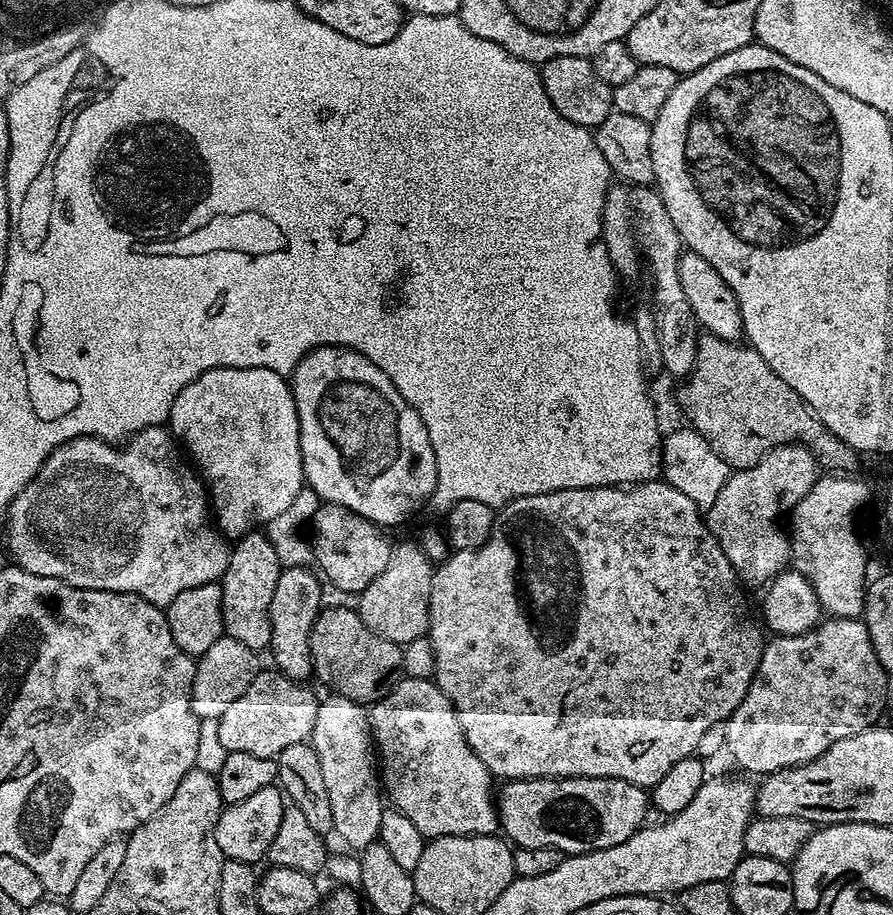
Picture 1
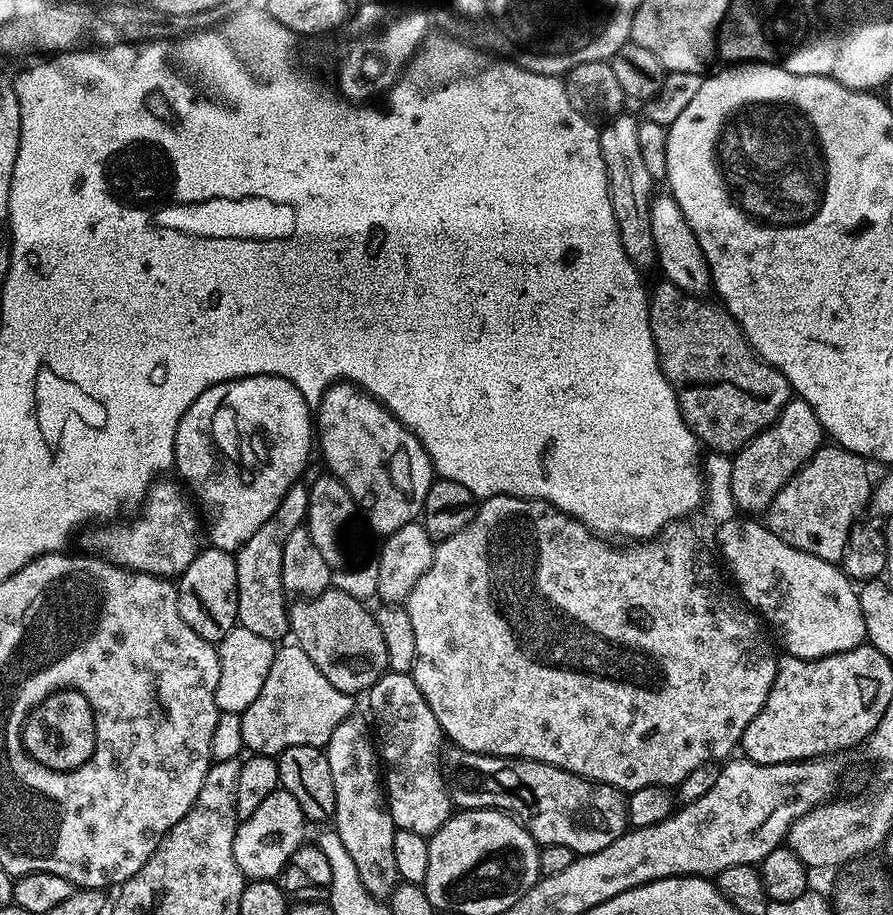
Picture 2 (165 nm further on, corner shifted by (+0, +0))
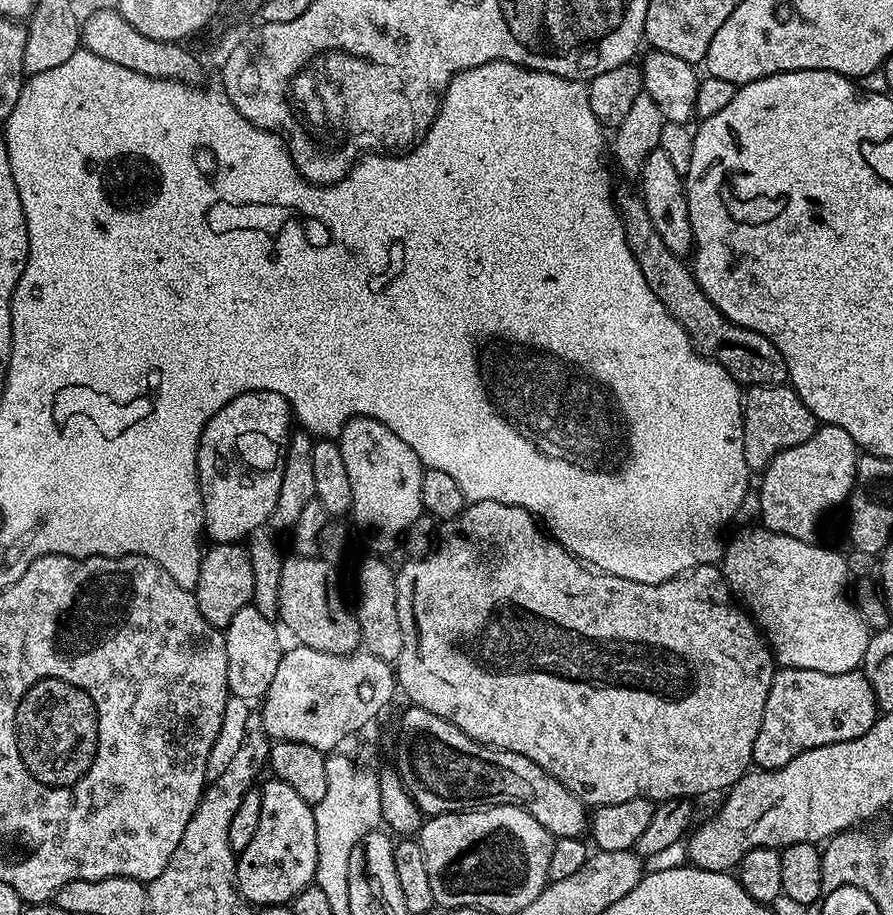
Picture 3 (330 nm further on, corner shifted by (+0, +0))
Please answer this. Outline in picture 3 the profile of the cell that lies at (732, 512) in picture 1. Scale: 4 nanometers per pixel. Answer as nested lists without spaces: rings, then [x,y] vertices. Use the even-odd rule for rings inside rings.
[[[788,384],[752,386],[747,389],[744,405],[744,453],[749,469],[763,470],[784,448],[793,448],[816,433],[816,415]]]

